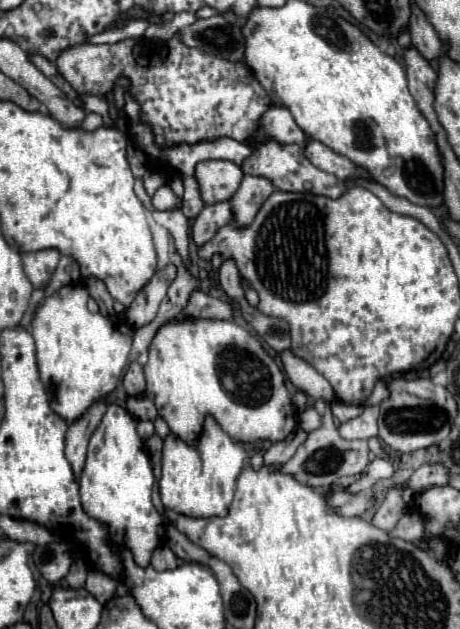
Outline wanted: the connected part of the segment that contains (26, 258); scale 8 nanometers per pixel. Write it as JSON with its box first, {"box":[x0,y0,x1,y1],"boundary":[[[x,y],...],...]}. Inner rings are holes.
{"box":[22,249,60,287],"boundary":[[[42,249],[42,251],[30,251],[22,253],[24,271],[34,287],[42,287],[50,283],[50,277],[58,265],[60,251],[58,249]]]}

